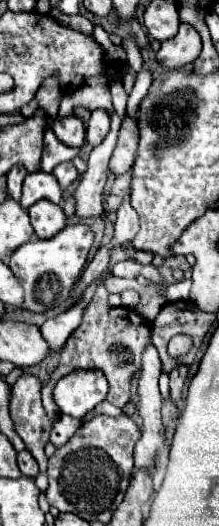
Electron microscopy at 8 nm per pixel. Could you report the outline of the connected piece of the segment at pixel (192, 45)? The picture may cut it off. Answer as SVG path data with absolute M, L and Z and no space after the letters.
M179 23L179 31L173 39L161 43L157 61L167 69L181 69L191 65L201 53L201 37L189 23Z

